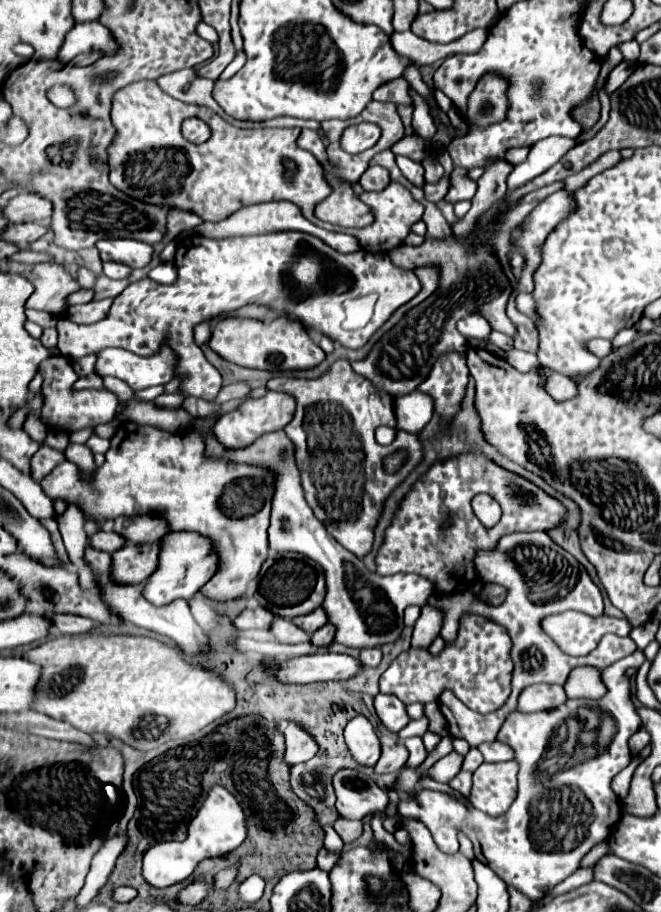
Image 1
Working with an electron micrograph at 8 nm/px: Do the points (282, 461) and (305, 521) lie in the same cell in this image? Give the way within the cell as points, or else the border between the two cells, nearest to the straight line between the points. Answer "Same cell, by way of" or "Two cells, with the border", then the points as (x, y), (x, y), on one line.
Same cell, by way of (290, 491)

